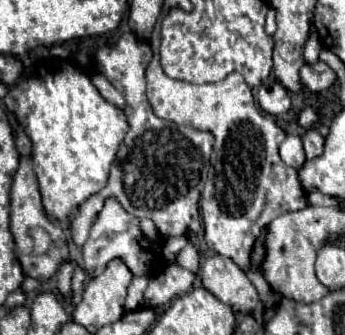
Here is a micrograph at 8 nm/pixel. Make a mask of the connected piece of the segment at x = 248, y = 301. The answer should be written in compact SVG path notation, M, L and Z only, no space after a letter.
M216 254L204 262L202 284L218 300L234 306L236 312L252 312L260 304L258 292L248 276L226 256Z

